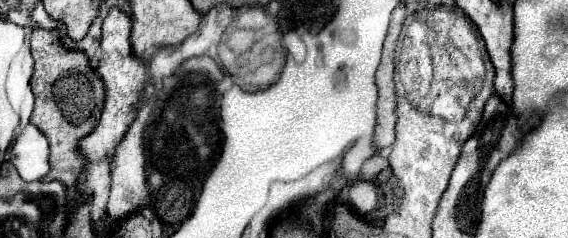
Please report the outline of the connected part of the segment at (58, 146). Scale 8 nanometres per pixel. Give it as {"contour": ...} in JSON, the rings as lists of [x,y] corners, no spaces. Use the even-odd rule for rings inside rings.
{"contour":[[[34,29],[32,31],[32,55],[34,55],[34,75],[32,93],[36,97],[30,123],[36,125],[50,143],[50,173],[44,181],[60,181],[66,187],[66,203],[76,199],[76,187],[80,175],[86,167],[86,157],[80,153],[80,141],[84,135],[92,133],[100,121],[100,109],[104,105],[104,83],[90,67],[86,53],[70,51],[60,41],[56,29]]]}

